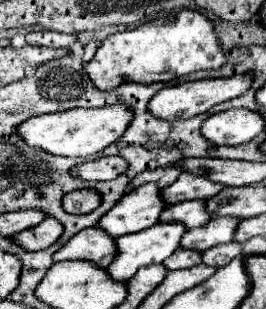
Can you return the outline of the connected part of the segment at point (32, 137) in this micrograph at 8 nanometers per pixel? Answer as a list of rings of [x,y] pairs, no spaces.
[[[110,104],[110,106],[102,106],[102,108],[70,108],[64,112],[56,112],[56,114],[42,114],[42,116],[34,116],[30,120],[26,120],[20,128],[18,134],[34,148],[44,148],[46,152],[52,154],[60,154],[60,156],[92,156],[102,152],[106,146],[110,146],[112,142],[116,142],[126,128],[130,126],[134,118],[134,110],[128,104]]]

